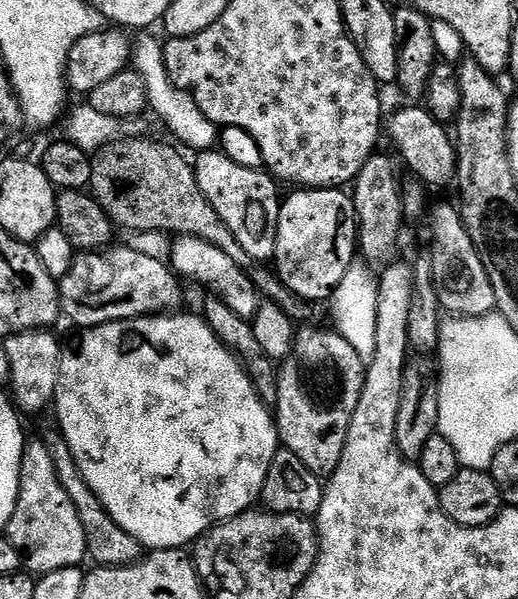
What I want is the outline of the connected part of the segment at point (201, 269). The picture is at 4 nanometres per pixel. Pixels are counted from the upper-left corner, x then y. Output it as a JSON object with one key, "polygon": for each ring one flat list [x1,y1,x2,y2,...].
{"polygon":[[181,236,177,242,175,256,171,259,171,266,175,272,184,279,192,278,199,285,211,290,214,297,223,302,227,307,232,308,237,316,252,321,259,309,261,302,257,300,257,292,253,285,247,280,246,274,241,270,243,267,254,266,255,260,252,256,240,253,229,253,219,249,212,242,194,236]]}

